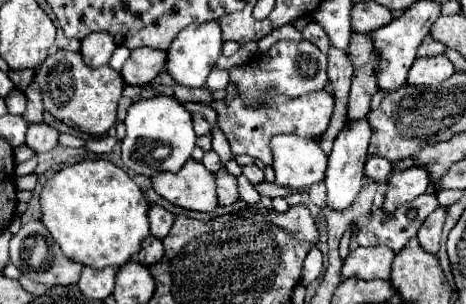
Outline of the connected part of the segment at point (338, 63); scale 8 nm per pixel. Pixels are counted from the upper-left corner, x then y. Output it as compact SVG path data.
M330 46L328 76L330 76L330 82L334 89L335 106L330 126L320 140L320 146L326 154L330 154L332 151L334 140L346 121L346 102L348 102L348 94L350 94L352 74L354 74L354 70L352 70L348 52Z

